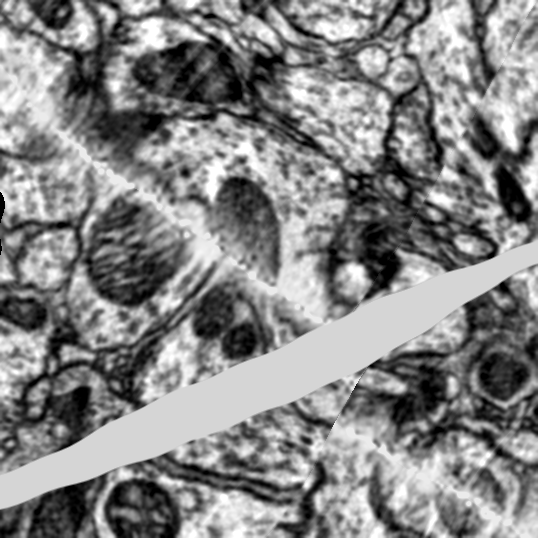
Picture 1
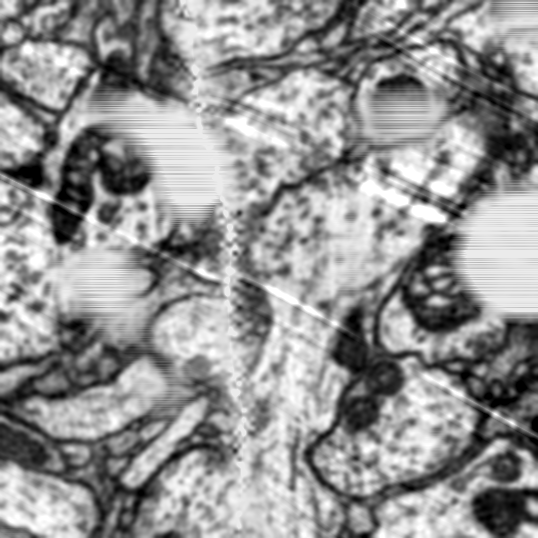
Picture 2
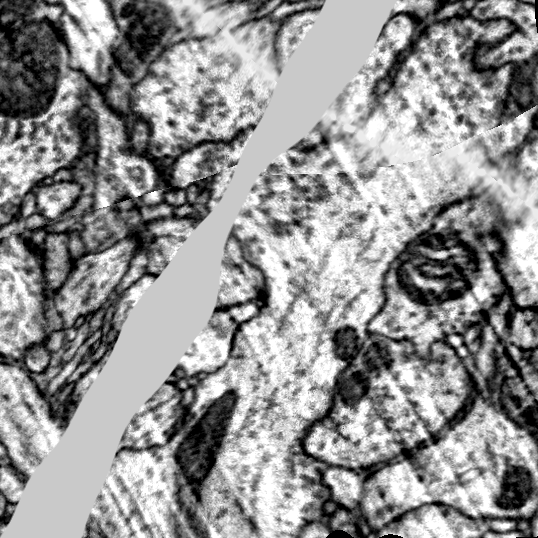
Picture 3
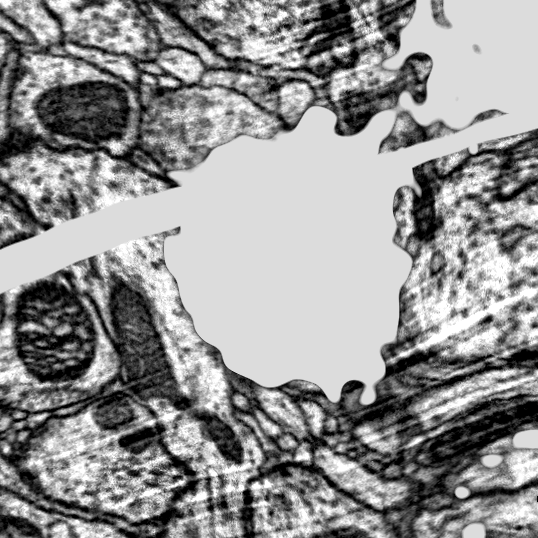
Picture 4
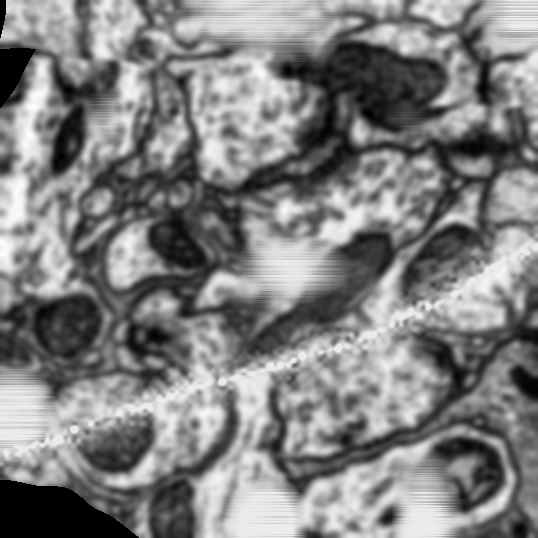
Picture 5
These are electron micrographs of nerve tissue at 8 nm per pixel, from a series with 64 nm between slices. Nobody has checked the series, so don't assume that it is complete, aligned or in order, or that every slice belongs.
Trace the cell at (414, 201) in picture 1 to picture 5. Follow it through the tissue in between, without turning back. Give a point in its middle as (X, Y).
(157, 201)

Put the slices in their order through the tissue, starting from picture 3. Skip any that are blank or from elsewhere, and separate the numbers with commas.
3, 2, 4, 1, 5

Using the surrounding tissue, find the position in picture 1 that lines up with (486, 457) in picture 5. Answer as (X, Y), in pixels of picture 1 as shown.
(123, 497)

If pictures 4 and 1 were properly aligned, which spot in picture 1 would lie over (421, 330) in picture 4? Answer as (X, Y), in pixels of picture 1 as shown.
(529, 297)

